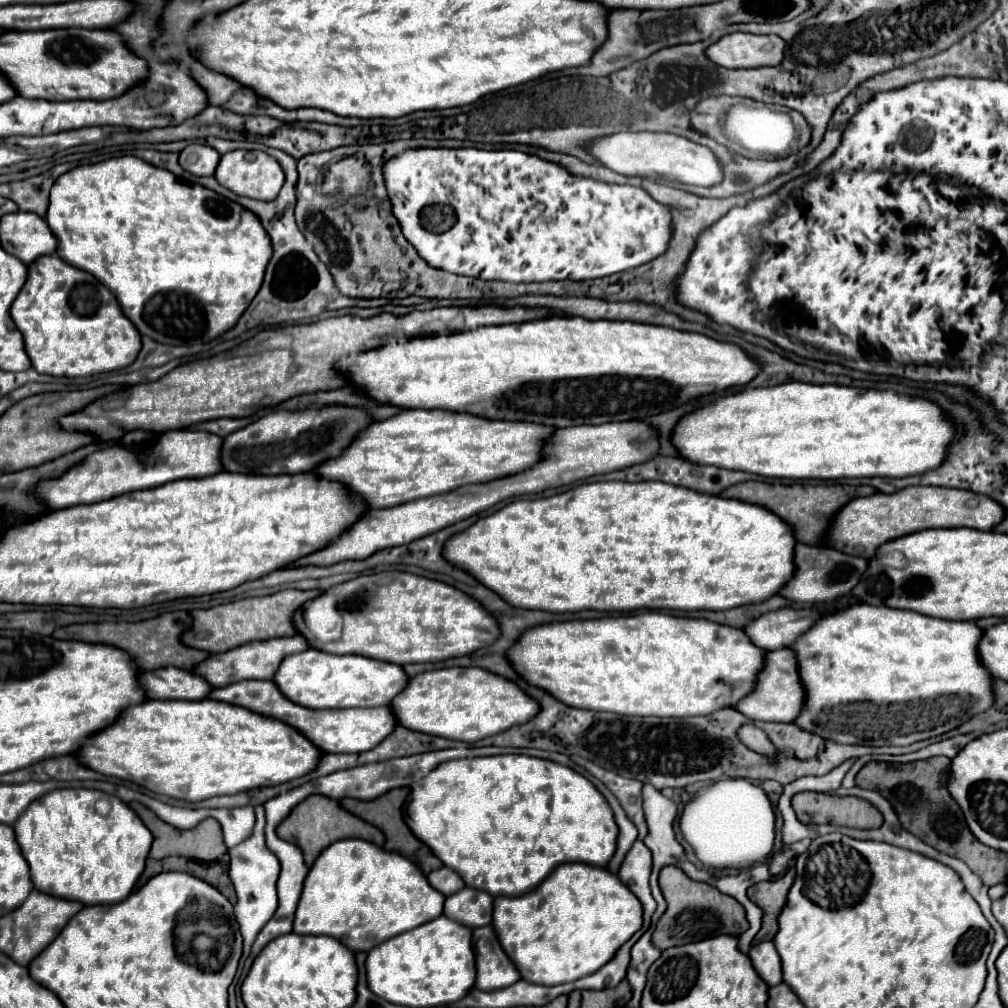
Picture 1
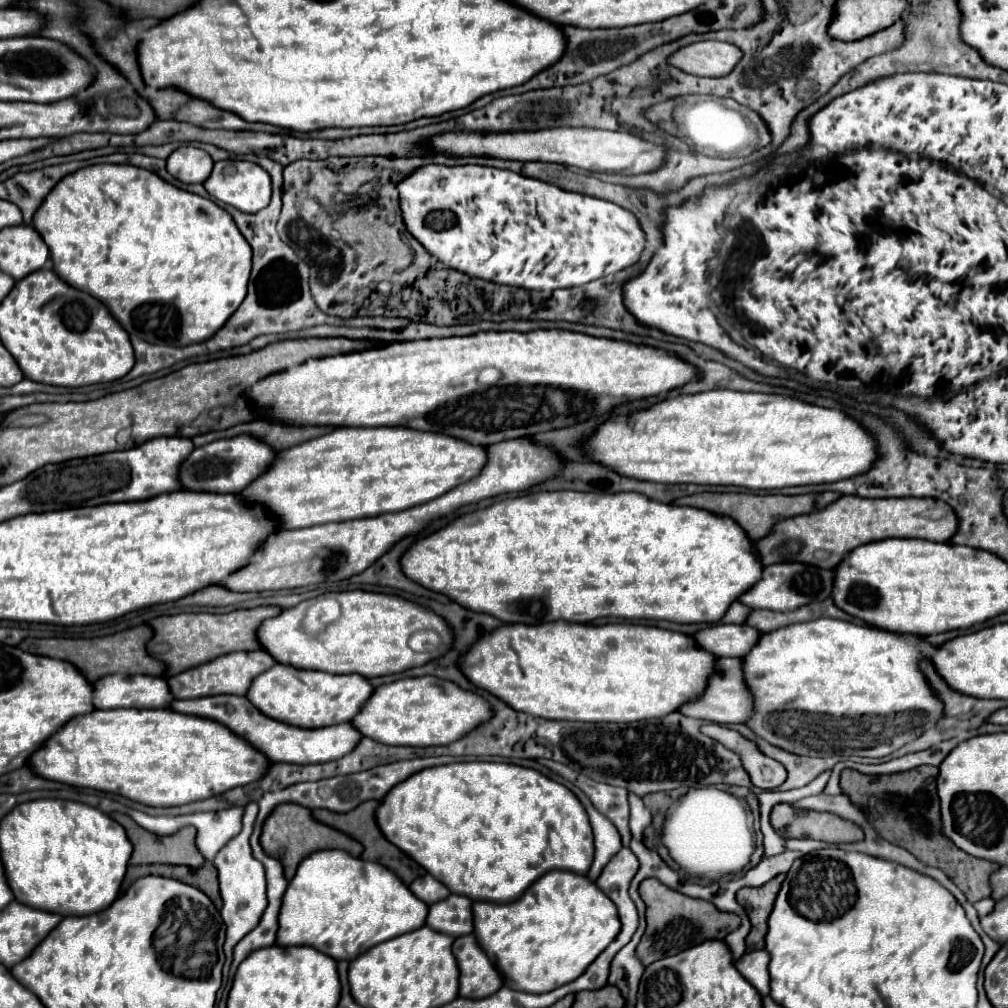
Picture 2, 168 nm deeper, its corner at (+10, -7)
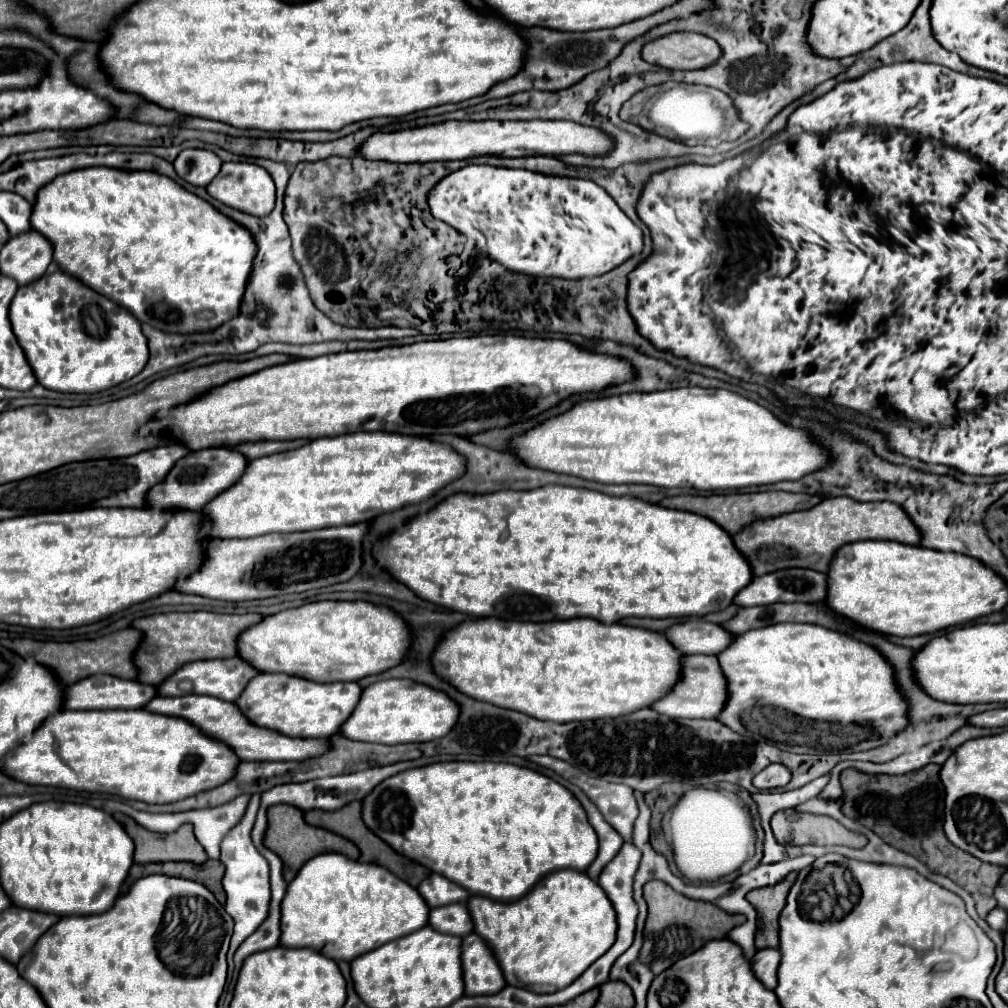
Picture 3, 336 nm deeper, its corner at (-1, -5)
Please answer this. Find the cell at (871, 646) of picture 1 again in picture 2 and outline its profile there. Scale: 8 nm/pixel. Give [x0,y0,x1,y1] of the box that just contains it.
[742,618,942,756]

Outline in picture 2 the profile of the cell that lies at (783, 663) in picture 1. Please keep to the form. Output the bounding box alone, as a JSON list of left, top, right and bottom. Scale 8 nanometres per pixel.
[678,658,752,724]

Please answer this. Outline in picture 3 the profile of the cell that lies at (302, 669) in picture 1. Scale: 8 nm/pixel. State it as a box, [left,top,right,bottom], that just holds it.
[237,672,363,738]

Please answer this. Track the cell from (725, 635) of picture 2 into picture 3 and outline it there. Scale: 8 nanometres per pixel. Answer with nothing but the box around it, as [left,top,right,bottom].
[665,620,735,654]

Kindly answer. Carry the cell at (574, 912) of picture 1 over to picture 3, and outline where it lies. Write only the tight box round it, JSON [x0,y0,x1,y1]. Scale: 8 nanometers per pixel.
[467,870,617,994]

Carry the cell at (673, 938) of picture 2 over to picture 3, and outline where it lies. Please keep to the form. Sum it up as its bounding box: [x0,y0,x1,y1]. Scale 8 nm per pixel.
[641,880,745,974]

